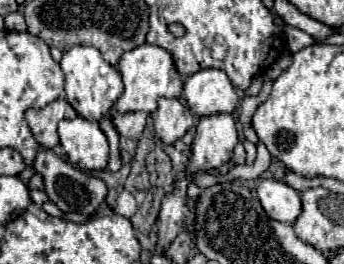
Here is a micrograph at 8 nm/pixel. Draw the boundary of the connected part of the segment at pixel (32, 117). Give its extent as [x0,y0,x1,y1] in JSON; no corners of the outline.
[24,99,76,149]

